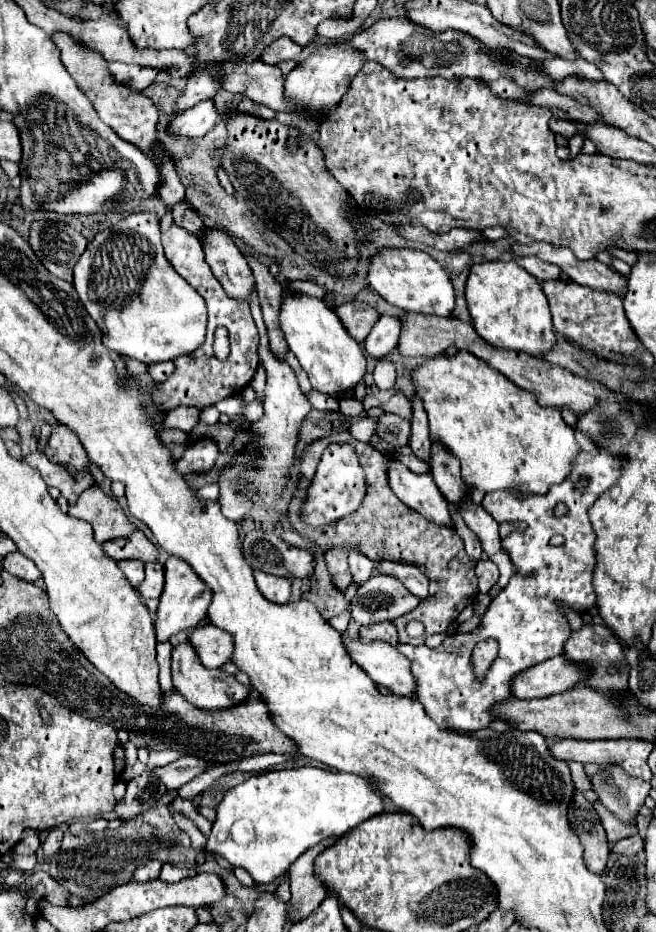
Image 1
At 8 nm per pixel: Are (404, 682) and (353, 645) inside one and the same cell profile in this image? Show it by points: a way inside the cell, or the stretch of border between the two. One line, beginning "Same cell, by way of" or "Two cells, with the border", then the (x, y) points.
Same cell, by way of (381, 659)

